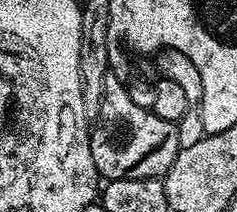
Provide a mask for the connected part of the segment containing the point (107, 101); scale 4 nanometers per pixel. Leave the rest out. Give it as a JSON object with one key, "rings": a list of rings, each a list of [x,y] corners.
{"rings":[[[108,73],[105,91],[102,92],[102,108],[92,123],[89,143],[95,168],[102,179],[111,178],[161,178],[175,160],[183,139],[177,135],[177,122],[160,118],[155,112],[135,104],[121,81]]]}

